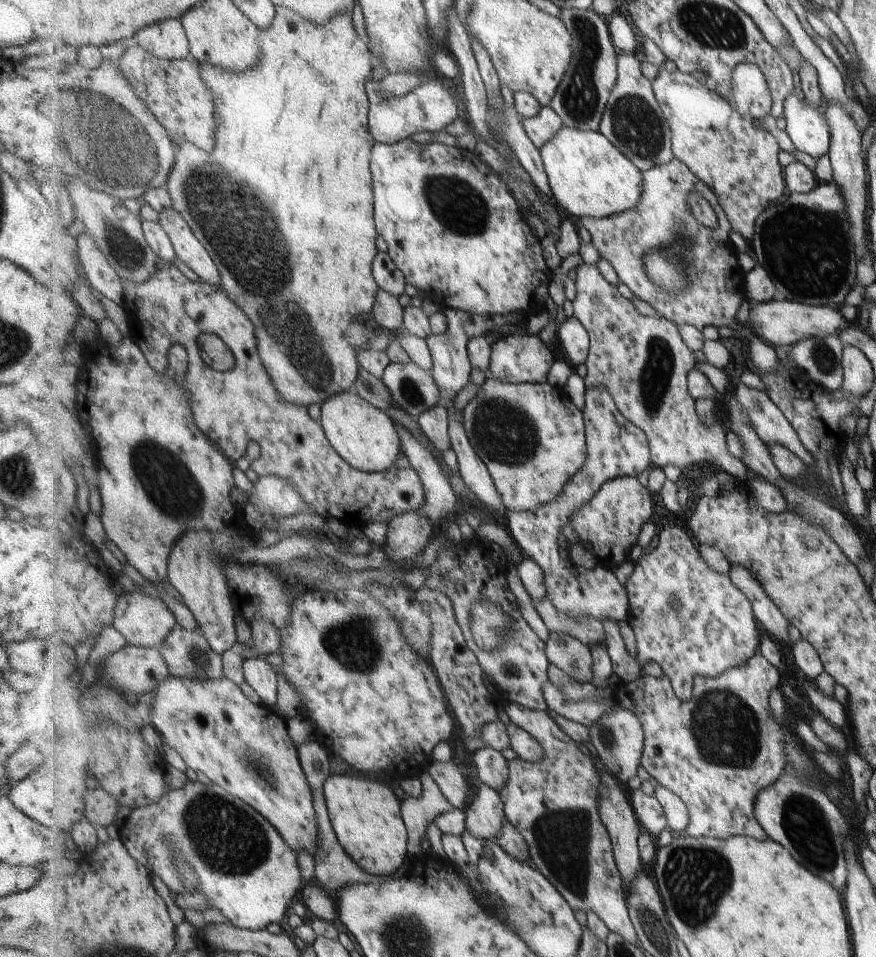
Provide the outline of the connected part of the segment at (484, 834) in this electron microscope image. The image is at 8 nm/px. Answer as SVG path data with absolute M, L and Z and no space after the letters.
M481 783L466 812L466 828L478 839L497 839L507 820L500 794L488 784Z

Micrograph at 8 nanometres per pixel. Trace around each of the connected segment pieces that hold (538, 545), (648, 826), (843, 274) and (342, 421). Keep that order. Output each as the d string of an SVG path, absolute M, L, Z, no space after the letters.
M605 385L585 390L583 408L588 442L584 468L564 486L563 493L549 504L535 510L508 511L508 530L523 554L542 566L546 574L548 597L563 613L574 619L593 617L605 621L619 621L631 616L630 596L626 585L613 574L613 567L597 564L595 569L563 560L559 550L559 534L597 493L601 487L617 477L639 476L653 466L648 435L633 424L616 405L616 399Z
M640 789L629 793L632 807L636 812L639 822L645 830L659 836L663 830L669 829L668 818L664 806L655 796L649 796Z
M832 180L822 182L808 193L788 193L781 202L771 205L755 225L753 240L750 244L757 262L769 273L777 287L777 297L808 305L831 305L841 307L851 288L858 282L858 258L856 242L852 236L846 198L840 186Z
M354 390L342 391L322 404L322 423L329 440L341 456L356 469L366 473L382 473L391 469L403 453L397 424L383 412L357 395Z

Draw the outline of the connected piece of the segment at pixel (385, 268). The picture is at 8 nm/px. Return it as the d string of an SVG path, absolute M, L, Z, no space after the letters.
M379 252L376 256L373 274L381 291L388 292L395 298L401 298L407 294L407 279L403 271L387 252Z

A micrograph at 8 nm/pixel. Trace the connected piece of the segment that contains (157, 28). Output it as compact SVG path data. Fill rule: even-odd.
M167 19L145 27L136 35L135 43L143 45L159 59L187 59L191 57L190 40L181 19Z

